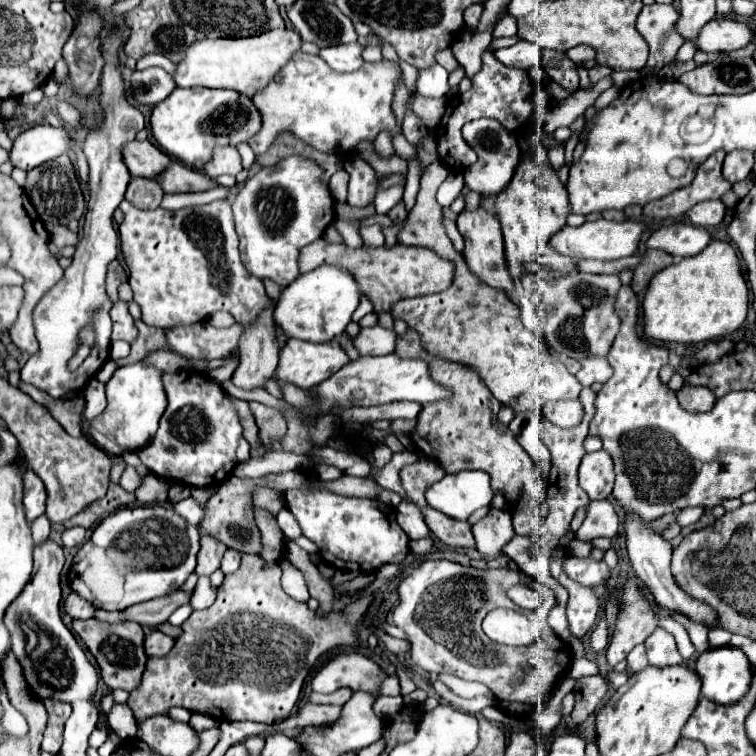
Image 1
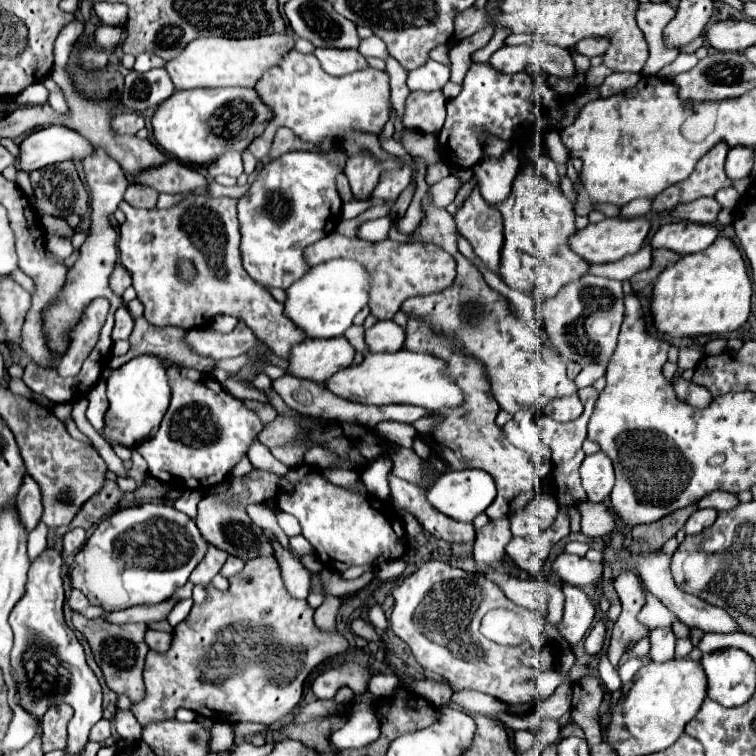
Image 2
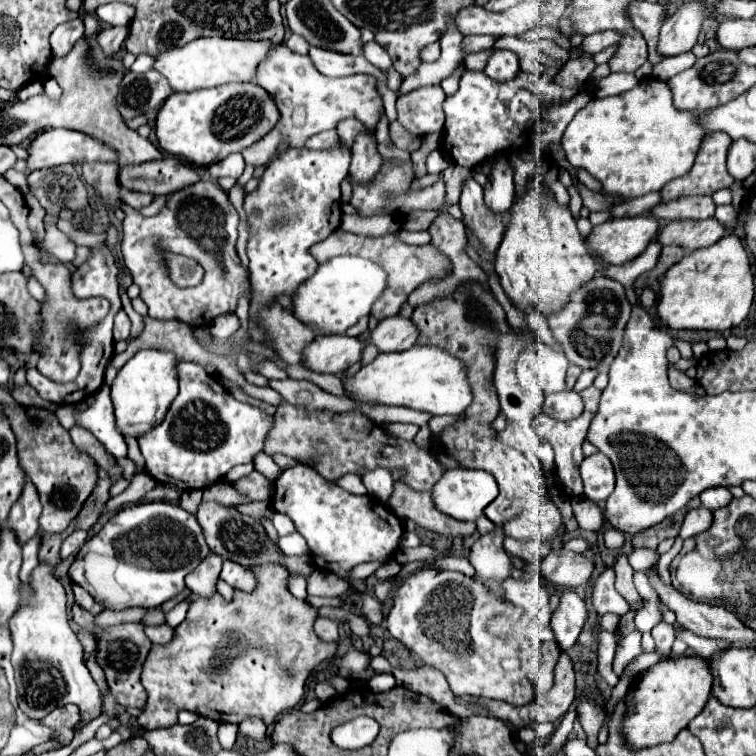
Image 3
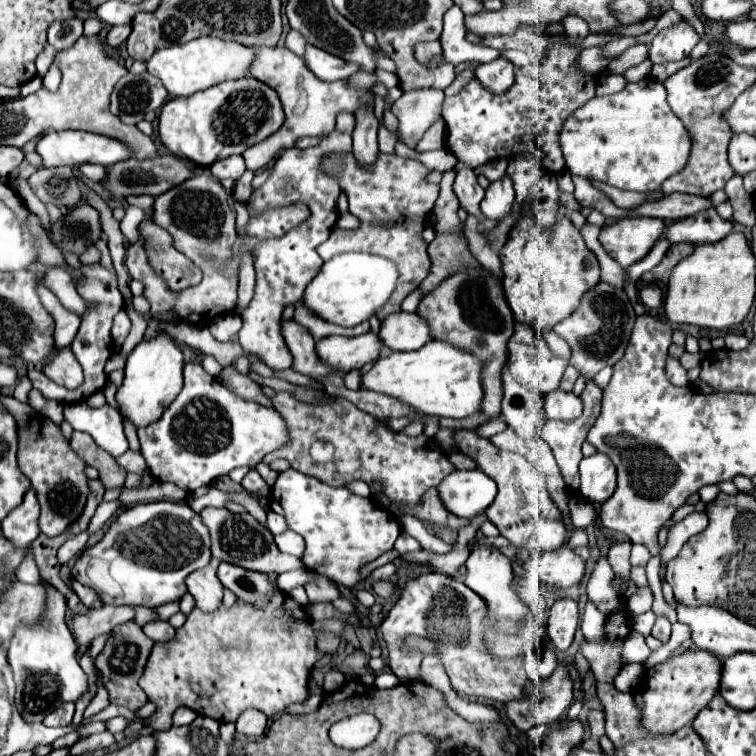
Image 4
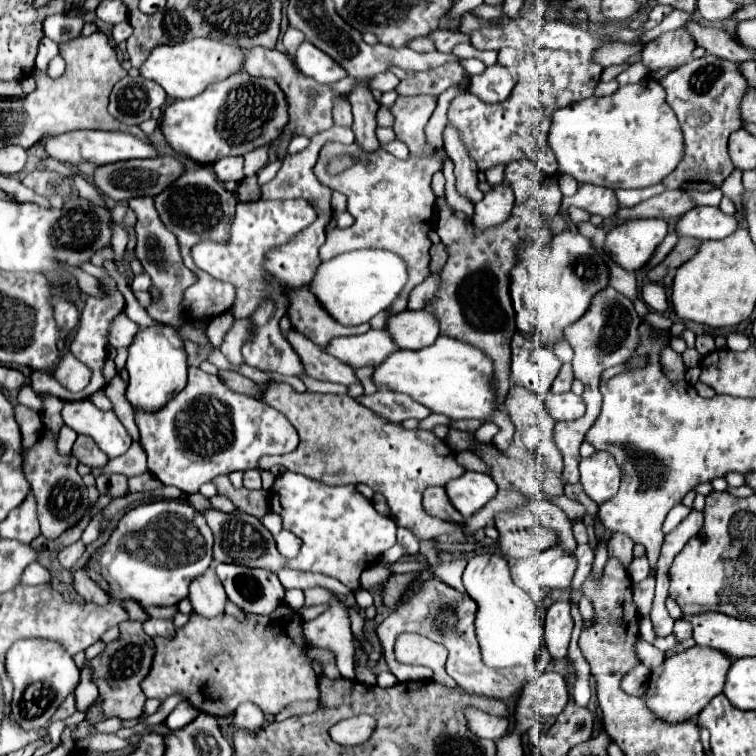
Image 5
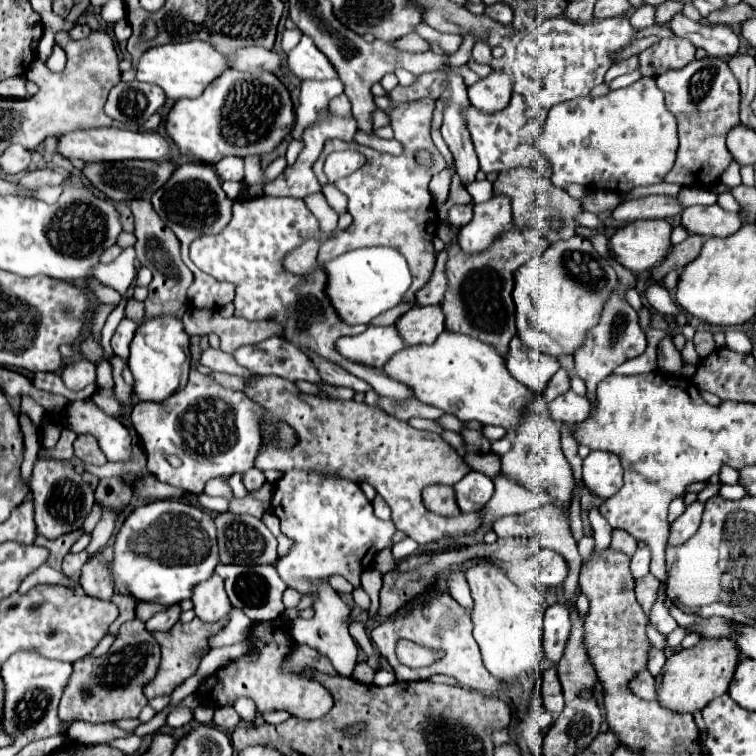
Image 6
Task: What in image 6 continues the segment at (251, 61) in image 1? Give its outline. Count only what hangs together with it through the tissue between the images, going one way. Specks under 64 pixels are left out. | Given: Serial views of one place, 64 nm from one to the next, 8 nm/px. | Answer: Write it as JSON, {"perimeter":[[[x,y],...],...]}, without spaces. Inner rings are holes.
{"perimeter":[[[192,40],[184,44],[166,44],[166,46],[156,46],[144,52],[144,56],[138,60],[136,66],[136,78],[140,82],[148,84],[158,84],[164,94],[170,100],[180,100],[180,98],[196,98],[204,92],[204,88],[220,76],[228,68],[228,56],[220,54],[214,50],[208,42]]]}

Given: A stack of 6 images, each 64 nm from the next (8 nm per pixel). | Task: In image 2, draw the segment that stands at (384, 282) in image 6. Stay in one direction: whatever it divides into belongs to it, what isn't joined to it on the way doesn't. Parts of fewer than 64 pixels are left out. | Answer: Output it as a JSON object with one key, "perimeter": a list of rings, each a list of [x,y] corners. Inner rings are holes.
{"perimeter":[[[340,258],[318,264],[310,268],[310,272],[292,284],[286,290],[284,314],[306,332],[310,338],[334,338],[342,336],[350,326],[354,316],[368,306],[368,296],[372,288],[372,274],[360,266],[356,260]]]}

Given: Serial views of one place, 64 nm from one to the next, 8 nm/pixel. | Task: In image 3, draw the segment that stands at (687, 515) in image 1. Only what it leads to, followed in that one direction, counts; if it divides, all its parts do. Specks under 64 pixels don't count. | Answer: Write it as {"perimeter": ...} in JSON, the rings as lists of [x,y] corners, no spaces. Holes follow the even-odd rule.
{"perimeter":[[[708,488],[700,494],[700,500],[702,500],[702,506],[710,508],[710,510],[716,510],[720,506],[726,506],[730,500],[732,500],[732,494],[726,490],[726,488]]]}

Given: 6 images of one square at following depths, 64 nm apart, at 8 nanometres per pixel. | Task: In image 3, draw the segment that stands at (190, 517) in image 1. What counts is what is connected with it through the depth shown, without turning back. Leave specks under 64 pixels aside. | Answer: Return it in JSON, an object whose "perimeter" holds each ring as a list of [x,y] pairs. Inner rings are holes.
{"perimeter":[[[188,490],[188,492],[184,492],[182,494],[182,498],[180,498],[180,506],[182,508],[186,508],[188,512],[196,512],[196,508],[198,508],[198,502],[200,502],[200,496],[198,496],[198,490]]]}

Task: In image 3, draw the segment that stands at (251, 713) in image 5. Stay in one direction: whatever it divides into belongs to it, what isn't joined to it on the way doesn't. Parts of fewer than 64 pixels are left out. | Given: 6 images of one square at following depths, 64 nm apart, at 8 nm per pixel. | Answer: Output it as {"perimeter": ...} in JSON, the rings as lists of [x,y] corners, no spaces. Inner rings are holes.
{"perimeter":[[[244,718],[238,724],[238,730],[240,730],[240,734],[244,734],[252,740],[264,740],[264,736],[266,736],[266,724],[256,718]]]}

